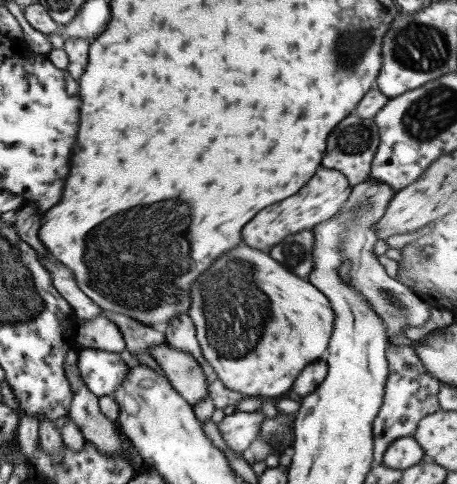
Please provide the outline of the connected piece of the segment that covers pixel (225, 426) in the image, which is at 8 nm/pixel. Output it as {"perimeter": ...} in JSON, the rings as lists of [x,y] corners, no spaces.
{"perimeter":[[[235,411],[224,415],[218,422],[217,428],[228,450],[241,455],[248,448],[251,441],[260,432],[260,423],[265,417],[258,411]]]}

